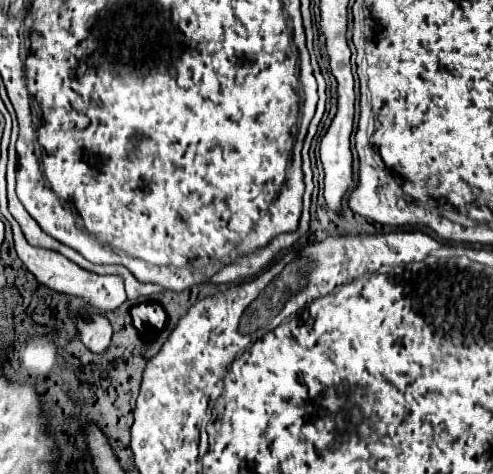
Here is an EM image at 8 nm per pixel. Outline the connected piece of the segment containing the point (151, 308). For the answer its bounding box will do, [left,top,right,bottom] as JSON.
[130,302,168,338]

